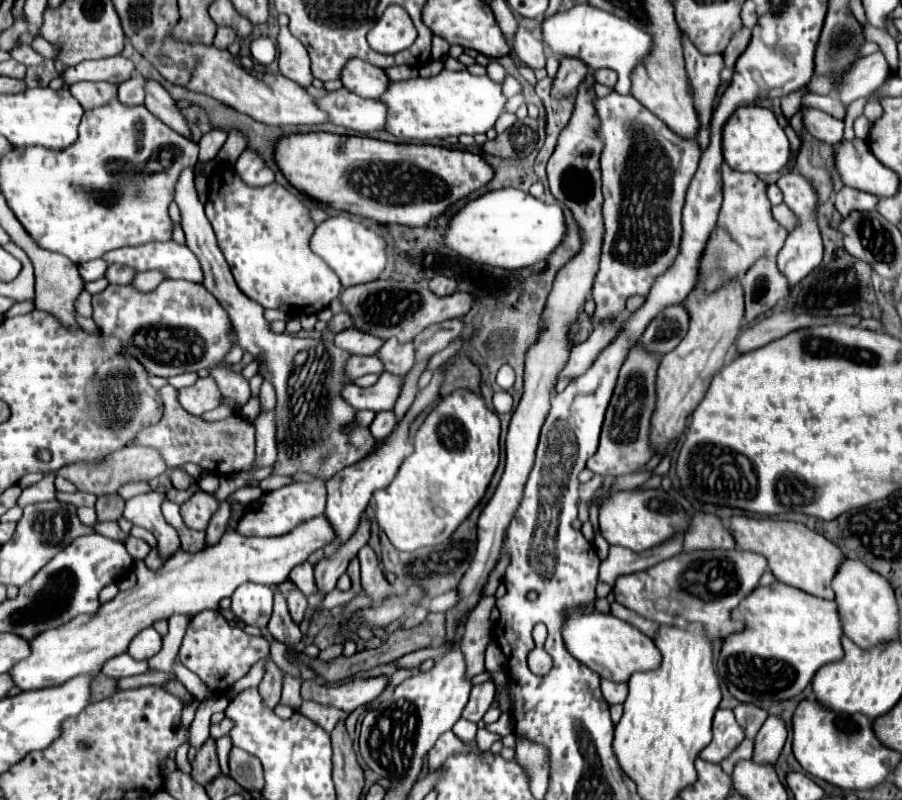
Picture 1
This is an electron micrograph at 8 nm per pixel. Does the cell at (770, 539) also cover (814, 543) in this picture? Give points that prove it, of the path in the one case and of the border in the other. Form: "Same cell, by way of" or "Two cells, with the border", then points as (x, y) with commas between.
Same cell, by way of (792, 539)

